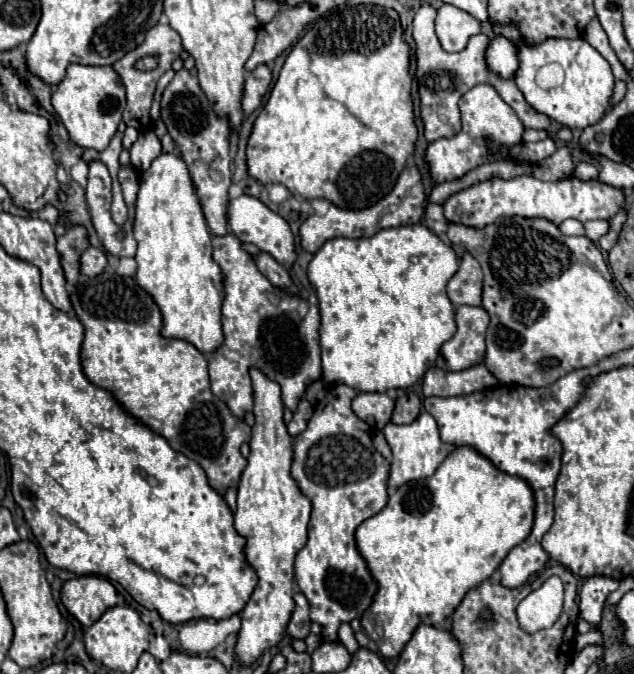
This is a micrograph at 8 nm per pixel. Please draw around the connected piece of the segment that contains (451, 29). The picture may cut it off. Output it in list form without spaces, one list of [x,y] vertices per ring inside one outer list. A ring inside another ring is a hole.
[[[456,6],[438,8],[436,34],[446,52],[462,52],[470,36],[480,34],[480,22]]]

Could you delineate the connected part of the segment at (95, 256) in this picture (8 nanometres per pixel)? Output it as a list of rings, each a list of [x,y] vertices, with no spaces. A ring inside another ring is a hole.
[[[90,246],[90,248],[82,254],[80,264],[82,264],[82,266],[80,266],[80,272],[82,272],[84,276],[94,278],[94,276],[102,274],[102,270],[106,268],[106,254],[104,254],[102,250]]]

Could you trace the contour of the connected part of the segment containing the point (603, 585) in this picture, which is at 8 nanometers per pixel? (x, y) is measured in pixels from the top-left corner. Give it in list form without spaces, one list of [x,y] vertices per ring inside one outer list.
[[[606,576],[588,578],[580,590],[580,602],[578,602],[580,618],[594,624],[596,614],[602,614],[606,596],[610,592],[614,592],[616,588],[618,588],[618,580],[614,580],[614,578],[606,578]]]

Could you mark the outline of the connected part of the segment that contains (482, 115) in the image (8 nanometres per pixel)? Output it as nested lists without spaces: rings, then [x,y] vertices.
[[[478,84],[468,90],[460,98],[460,112],[462,112],[462,130],[444,140],[436,140],[426,150],[426,160],[430,164],[432,180],[446,182],[462,178],[472,168],[480,166],[480,154],[484,154],[484,138],[496,138],[496,142],[504,142],[504,146],[512,146],[512,142],[522,140],[524,124],[518,120],[516,112],[498,96],[498,92],[490,84]]]

